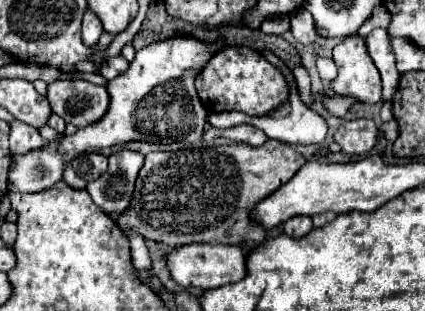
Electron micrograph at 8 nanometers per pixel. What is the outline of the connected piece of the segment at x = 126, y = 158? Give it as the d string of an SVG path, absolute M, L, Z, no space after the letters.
M118 149L112 153L108 171L100 179L90 181L86 191L104 213L120 213L130 205L134 181L144 163L144 157L130 149Z

